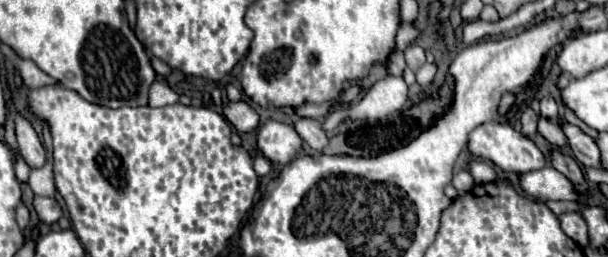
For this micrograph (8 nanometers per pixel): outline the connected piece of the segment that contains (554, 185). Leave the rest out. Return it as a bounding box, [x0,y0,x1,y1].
[518,167,580,201]

